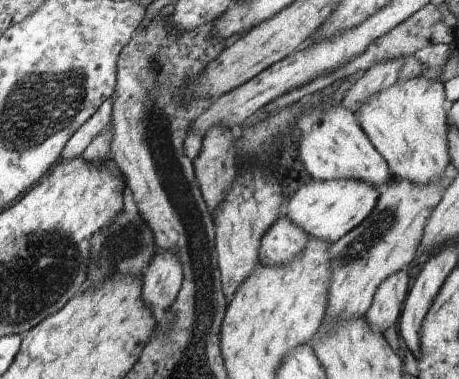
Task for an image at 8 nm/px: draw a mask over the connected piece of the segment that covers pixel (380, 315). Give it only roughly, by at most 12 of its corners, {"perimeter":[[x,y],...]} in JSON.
{"perimeter":[[408,272],[385,278],[366,320],[384,333],[397,324],[409,287]]}

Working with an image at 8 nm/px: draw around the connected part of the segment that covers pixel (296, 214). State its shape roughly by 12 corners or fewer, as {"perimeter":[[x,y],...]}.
{"perimeter":[[310,179],[282,209],[333,243],[370,216],[382,190]]}

